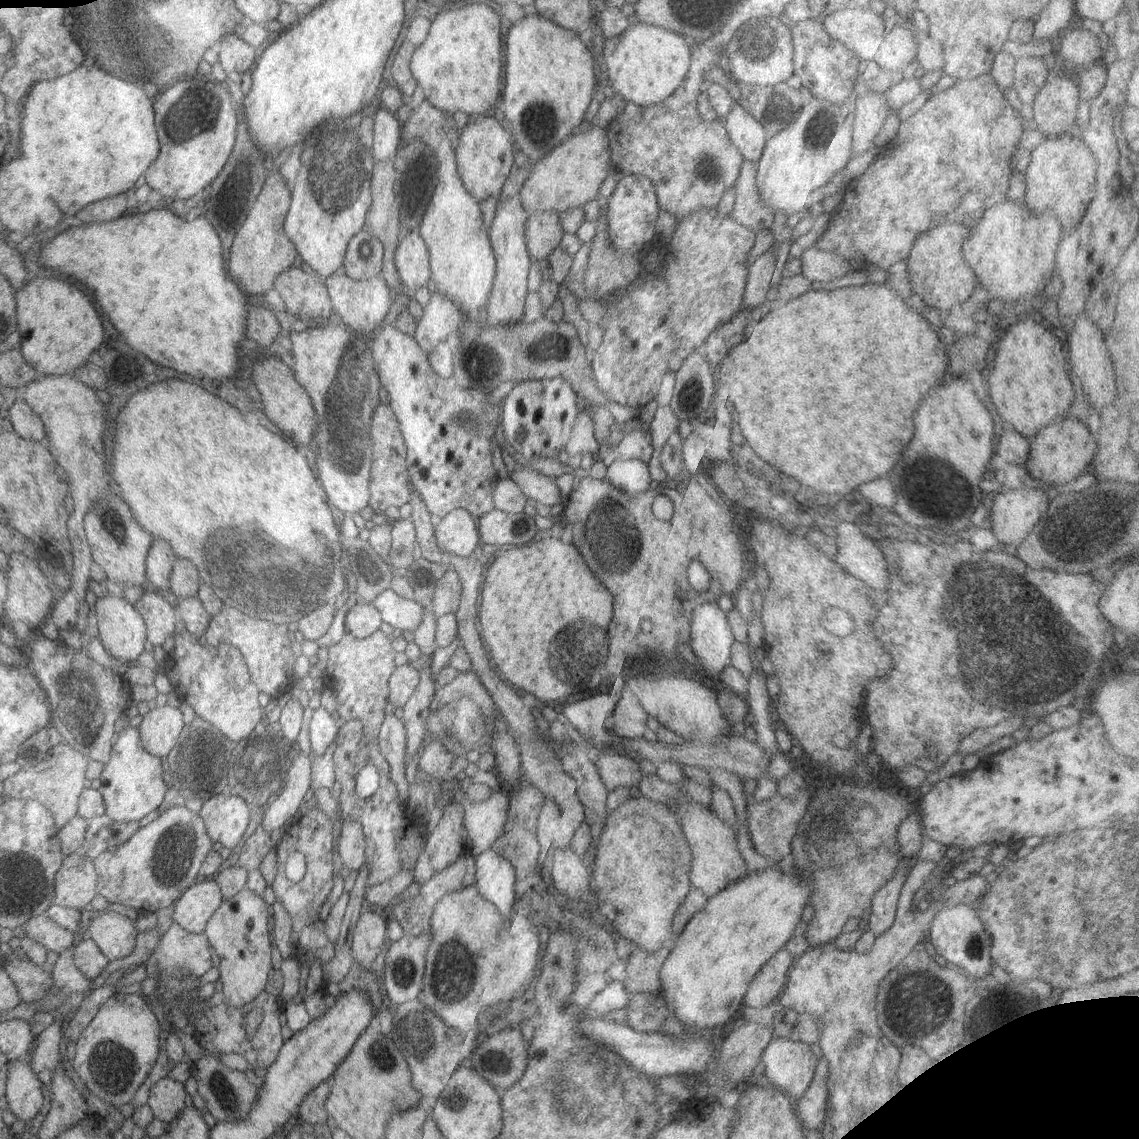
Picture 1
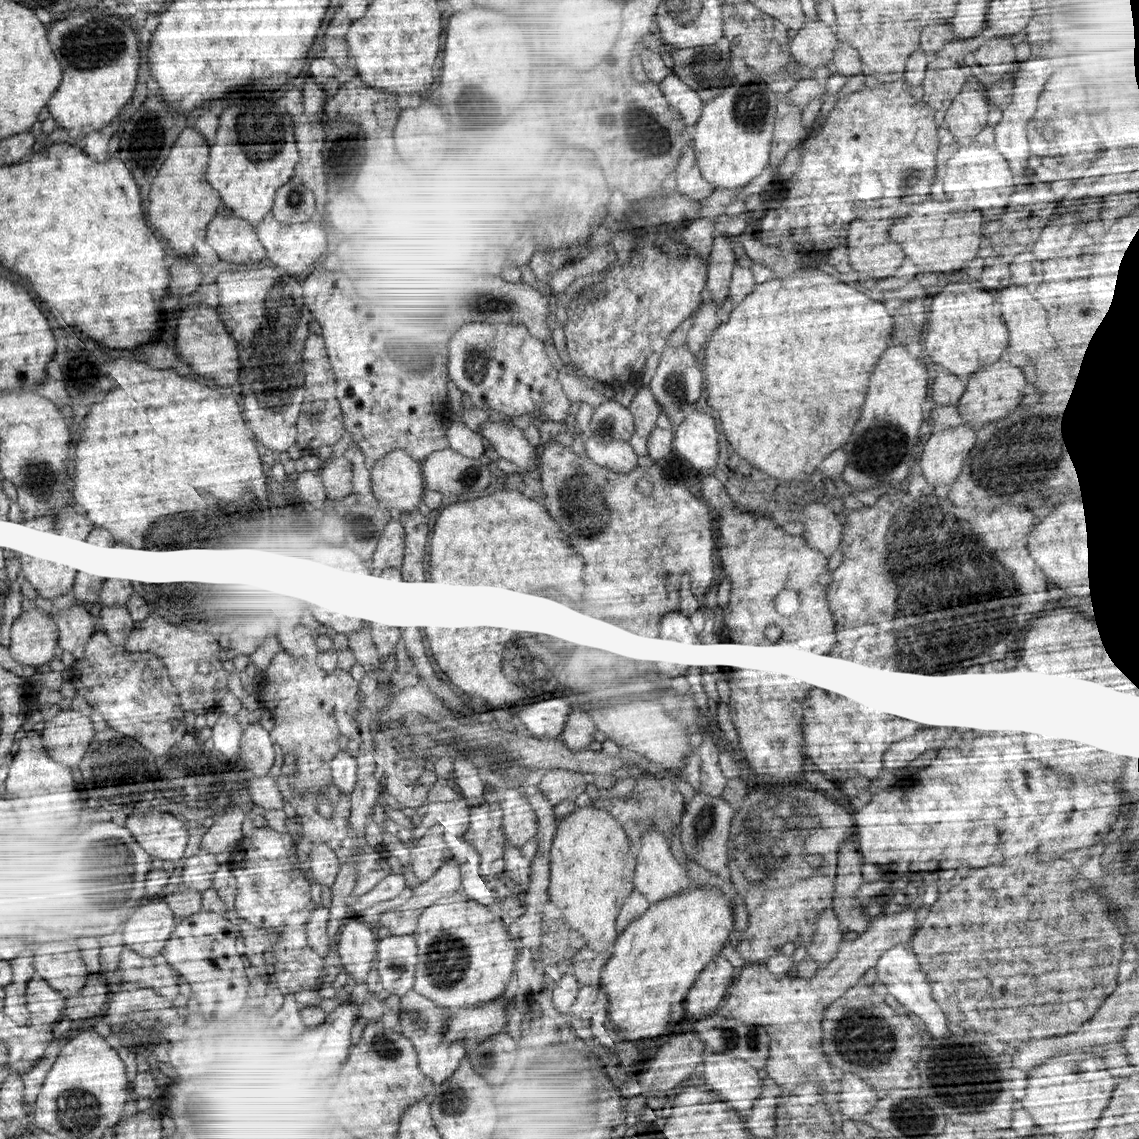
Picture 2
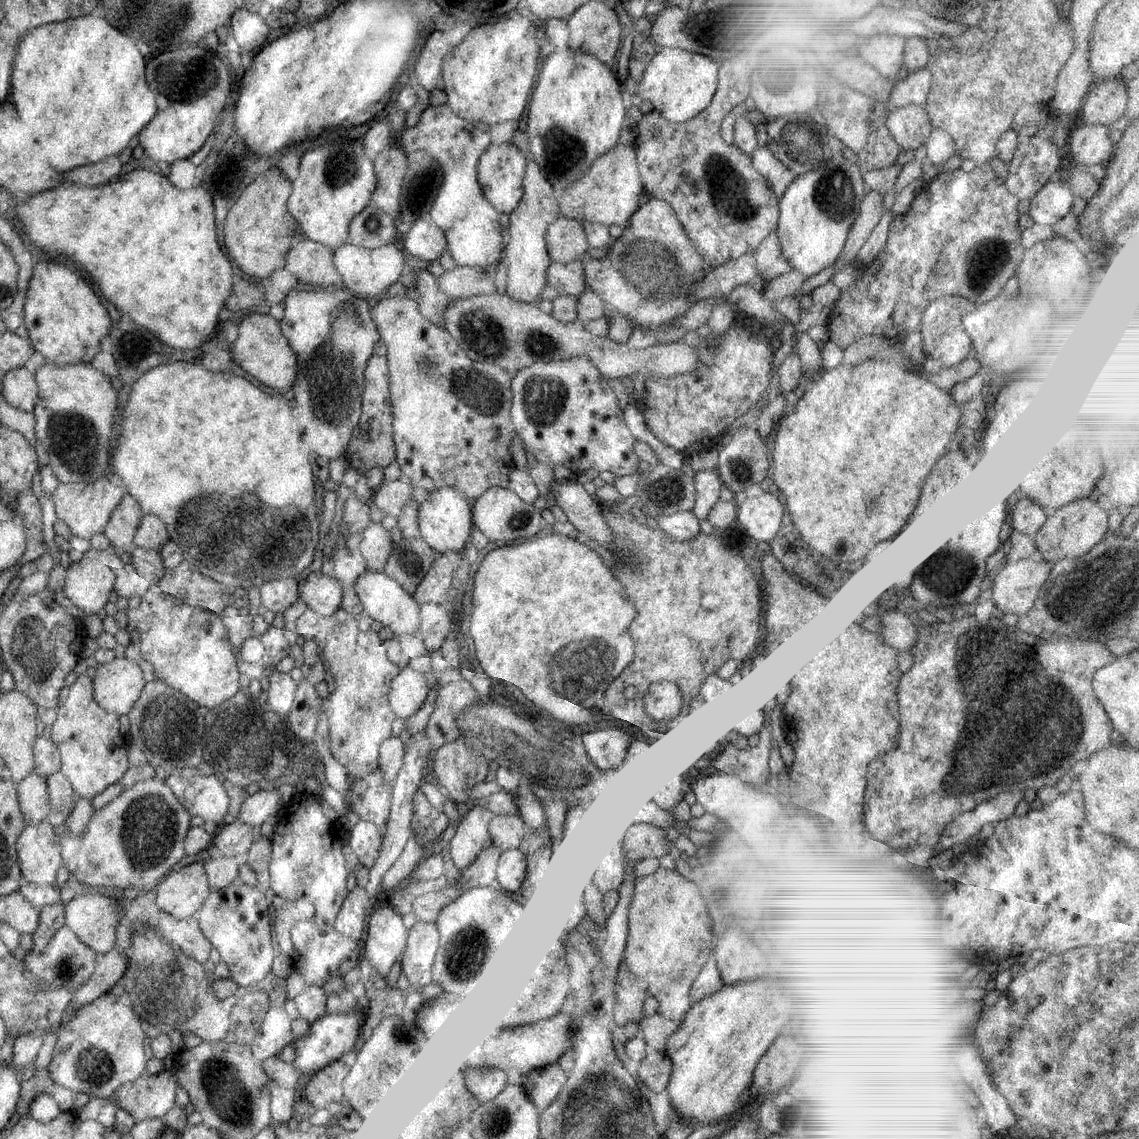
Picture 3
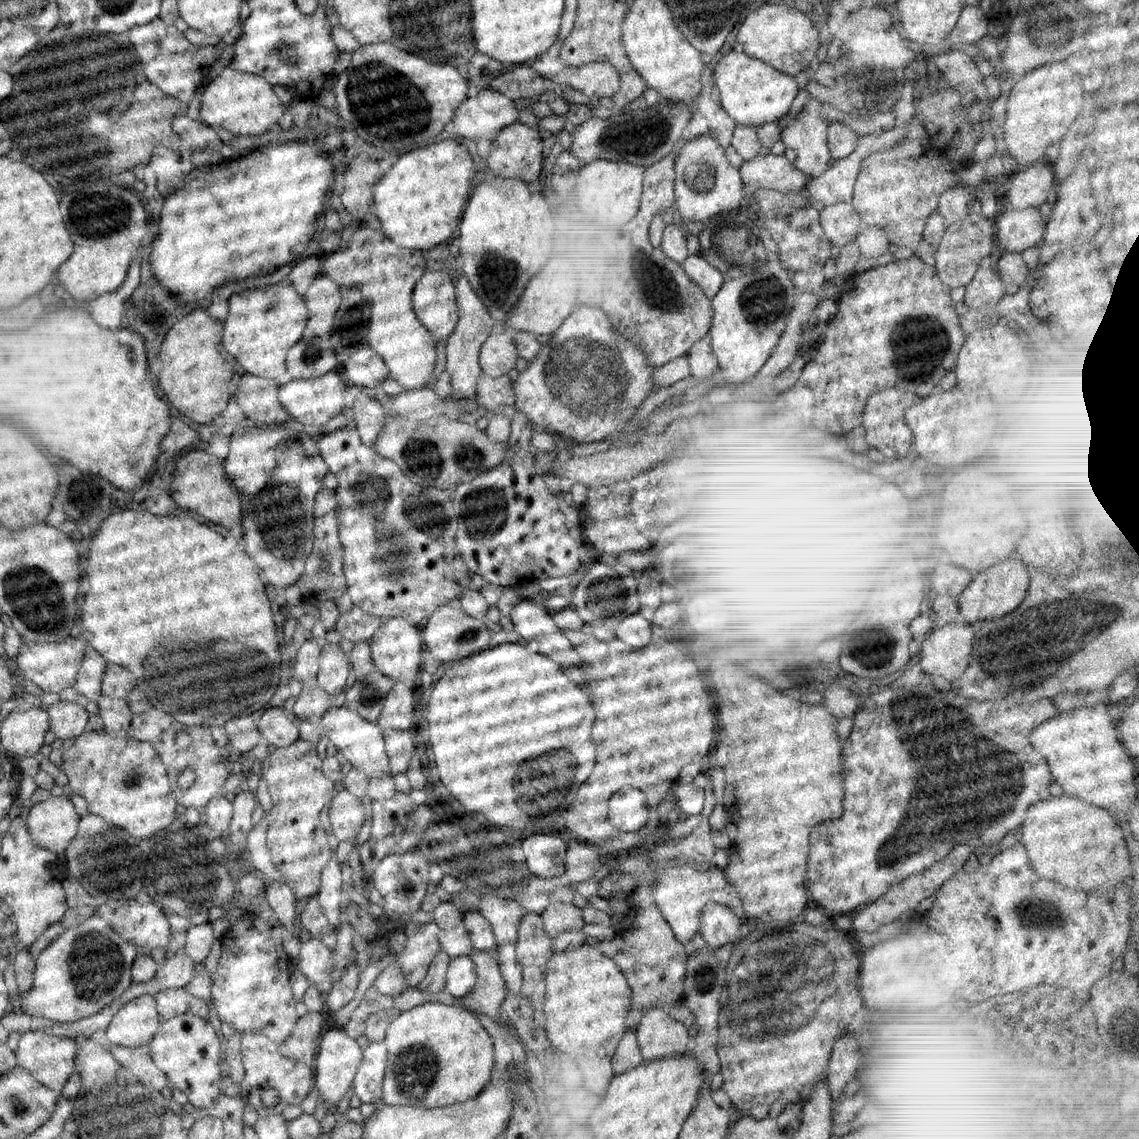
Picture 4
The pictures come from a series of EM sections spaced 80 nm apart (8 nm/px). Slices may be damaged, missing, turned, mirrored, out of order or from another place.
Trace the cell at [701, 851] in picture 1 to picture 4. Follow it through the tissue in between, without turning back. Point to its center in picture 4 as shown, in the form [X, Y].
[660, 1036]

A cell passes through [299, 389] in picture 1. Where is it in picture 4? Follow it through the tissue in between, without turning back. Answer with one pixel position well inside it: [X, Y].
[200, 483]

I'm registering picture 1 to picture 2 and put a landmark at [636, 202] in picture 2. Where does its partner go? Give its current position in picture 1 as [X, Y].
[682, 231]

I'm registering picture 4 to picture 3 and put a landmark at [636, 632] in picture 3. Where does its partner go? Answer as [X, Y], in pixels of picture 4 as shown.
[594, 739]

